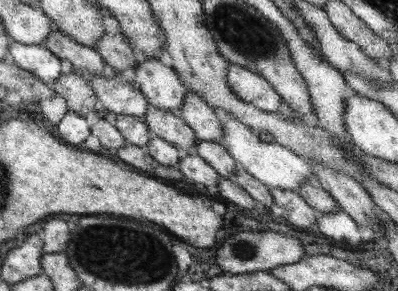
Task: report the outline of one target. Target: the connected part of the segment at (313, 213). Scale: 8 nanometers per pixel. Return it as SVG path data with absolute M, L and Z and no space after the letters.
M269 188L269 192L276 204L285 210L283 218L287 218L287 224L299 230L309 230L318 221L320 212L309 206L297 191Z

